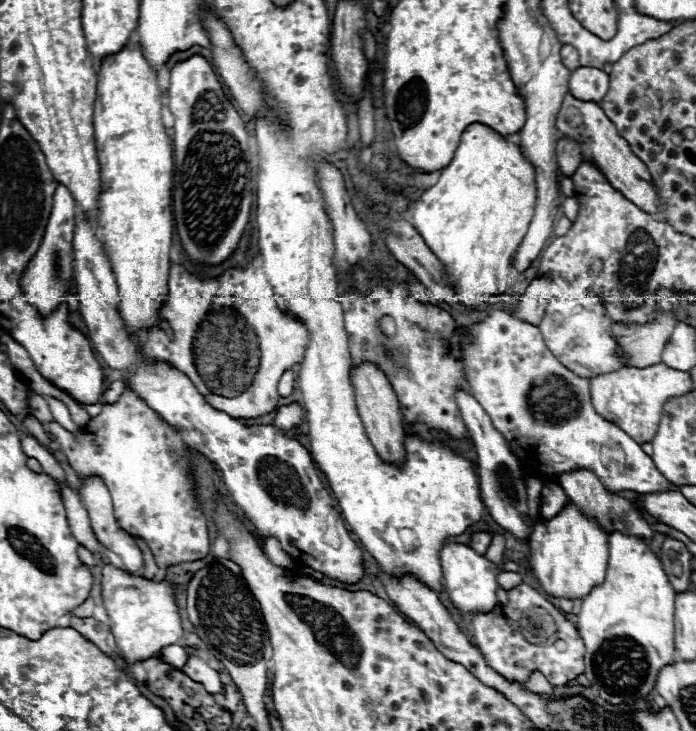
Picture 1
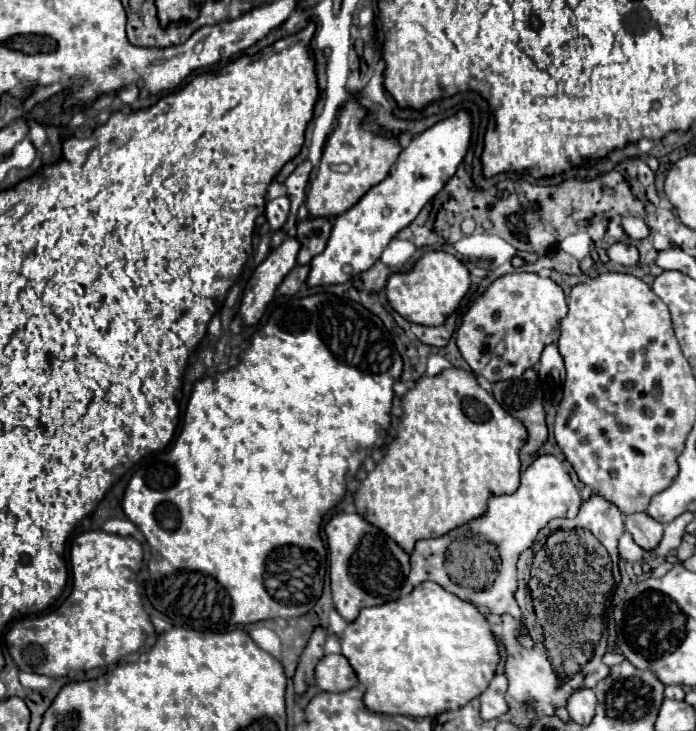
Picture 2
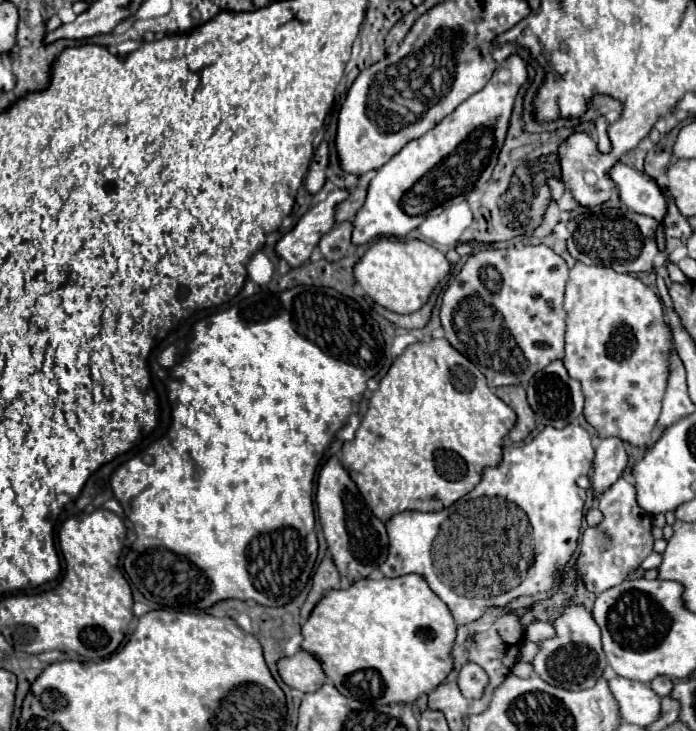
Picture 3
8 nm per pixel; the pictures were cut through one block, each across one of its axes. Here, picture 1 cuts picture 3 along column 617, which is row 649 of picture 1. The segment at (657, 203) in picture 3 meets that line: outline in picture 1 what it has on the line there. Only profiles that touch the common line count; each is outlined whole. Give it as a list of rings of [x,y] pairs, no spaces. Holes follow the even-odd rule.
[[[166,646],[162,652],[160,652],[162,660],[168,662],[170,666],[176,666],[176,668],[182,668],[186,664],[186,648],[182,646]]]

